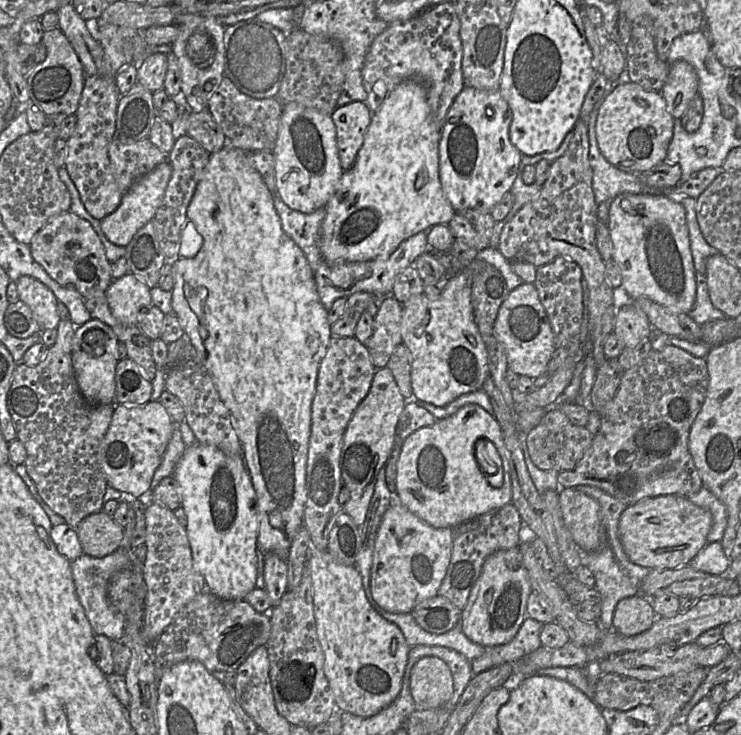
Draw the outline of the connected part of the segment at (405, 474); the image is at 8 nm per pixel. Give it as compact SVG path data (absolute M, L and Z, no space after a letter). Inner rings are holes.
M469 403L461 408L459 408L454 414L451 416L437 420L433 425L422 427L416 431L414 431L412 434L410 434L404 441L399 459L397 461L397 476L396 476L396 482L394 484L394 497L395 500L398 501L400 504L402 504L404 507L406 507L409 511L416 514L420 519L422 519L424 522L429 524L430 526L434 528L445 528L445 527L451 527L471 519L477 515L484 514L492 509L501 508L505 506L506 504L509 504L512 501L512 491L511 491L511 478L510 478L510 458L509 458L509 451L506 448L505 442L504 442L504 435L502 432L502 429L497 422L497 420L494 418L494 416L490 415L487 411L485 411L482 407L479 405ZM487 441L492 442L501 459L502 467L503 467L503 483L500 487L493 487L491 486L488 481L486 475L488 475L488 472L494 471L495 468L497 468L496 460L492 459L492 450L494 450L492 447L491 451L486 448ZM485 460L489 461L489 469L486 470L486 467L483 466L481 462L484 462Z

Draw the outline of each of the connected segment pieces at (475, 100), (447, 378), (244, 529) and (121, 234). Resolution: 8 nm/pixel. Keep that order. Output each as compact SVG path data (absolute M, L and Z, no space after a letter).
M464 85L451 104L440 128L438 173L443 193L453 209L490 211L508 192L517 176L522 153L510 142L512 112L498 89L483 90Z
M461 270L456 274L449 274L447 284L438 298L430 299L421 293L402 304L402 343L410 353L414 400L445 406L462 394L482 390L485 379L490 375L487 349L474 318L471 291L471 277L469 273Z
M196 443L185 449L173 476L187 518L186 531L194 566L203 576L207 590L220 599L245 600L256 588L259 549L257 497L244 458L229 457L215 446Z
M169 161L157 165L153 170L137 180L123 195L120 205L101 221L101 229L106 238L117 246L126 247L136 232L147 222L153 220L163 200L171 178L172 167Z

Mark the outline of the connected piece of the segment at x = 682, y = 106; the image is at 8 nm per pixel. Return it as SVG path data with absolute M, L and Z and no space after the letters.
M685 61L671 63L660 93L670 115L673 118L681 118L694 96L699 94L698 78L693 67Z

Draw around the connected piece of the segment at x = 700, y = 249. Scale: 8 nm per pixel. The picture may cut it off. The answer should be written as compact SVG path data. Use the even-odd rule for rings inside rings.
M682 196L681 198L672 198L679 201L686 214L686 223L688 227L688 235L690 242L690 250L693 259L695 272L706 274L706 260L708 257L719 253L715 248L711 247L704 239L697 219L695 211L696 199L689 196Z

